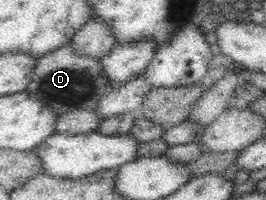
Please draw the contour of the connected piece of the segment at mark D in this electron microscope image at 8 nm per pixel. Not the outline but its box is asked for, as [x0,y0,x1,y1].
[25,44,110,115]

